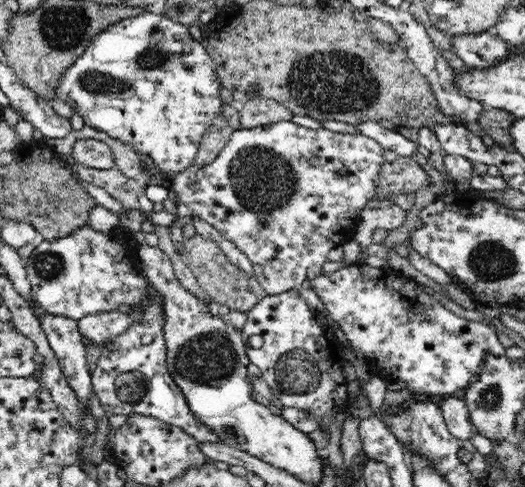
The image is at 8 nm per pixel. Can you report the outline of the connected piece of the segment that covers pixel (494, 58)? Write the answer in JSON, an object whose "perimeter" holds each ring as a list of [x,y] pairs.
{"perimeter":[[[490,30],[481,34],[450,37],[450,44],[467,66],[477,69],[494,67],[508,55],[505,41],[498,40]]]}

